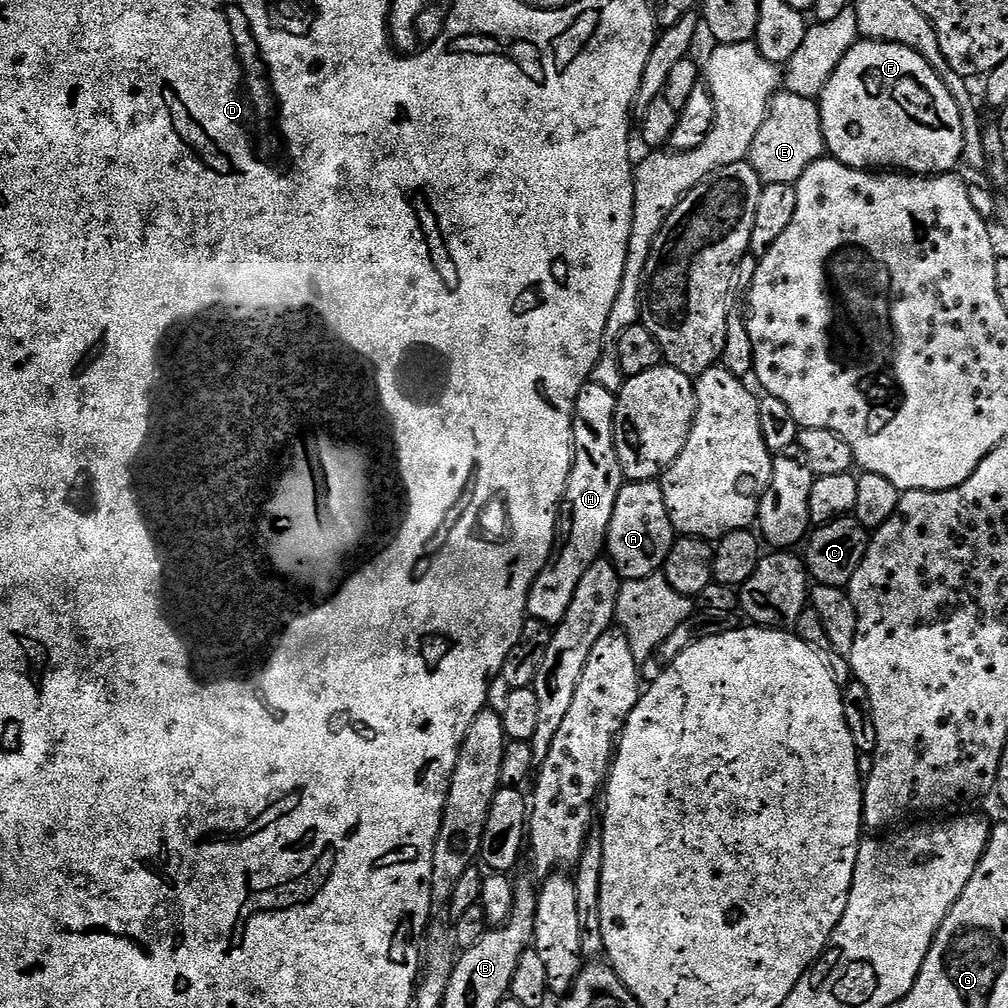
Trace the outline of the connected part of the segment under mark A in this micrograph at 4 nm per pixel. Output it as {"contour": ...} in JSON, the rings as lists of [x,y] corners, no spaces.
{"contour":[[[633,480],[631,482],[625,482],[620,488],[618,494],[618,502],[614,502],[614,514],[610,518],[610,530],[608,531],[608,539],[606,541],[606,552],[610,557],[613,564],[616,565],[616,572],[620,575],[621,581],[625,580],[641,580],[647,576],[655,576],[663,569],[664,559],[668,556],[668,551],[672,548],[672,541],[674,539],[674,529],[670,522],[670,514],[666,510],[666,498],[662,494],[659,483],[656,480]]]}

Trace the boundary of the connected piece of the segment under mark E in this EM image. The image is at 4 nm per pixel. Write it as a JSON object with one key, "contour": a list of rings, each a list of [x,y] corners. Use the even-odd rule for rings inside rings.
{"contour":[[[787,90],[777,91],[750,153],[752,169],[759,174],[761,181],[764,184],[795,184],[825,152],[819,103],[811,96],[799,96]]]}

